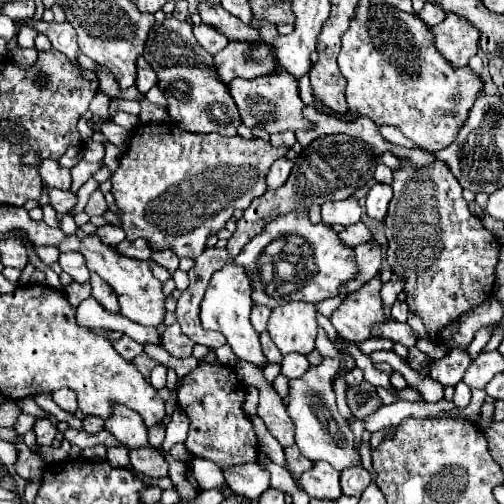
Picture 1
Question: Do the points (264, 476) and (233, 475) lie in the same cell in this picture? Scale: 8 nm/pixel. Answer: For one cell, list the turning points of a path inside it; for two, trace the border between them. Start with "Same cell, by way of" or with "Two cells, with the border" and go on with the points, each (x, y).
Same cell, by way of (256, 484)

